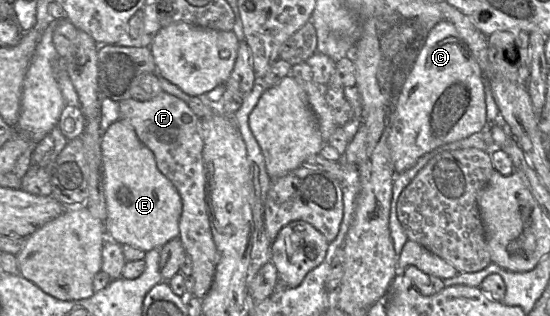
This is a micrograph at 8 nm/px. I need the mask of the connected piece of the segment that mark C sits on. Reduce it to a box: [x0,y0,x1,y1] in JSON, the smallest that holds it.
[387,20,488,173]

